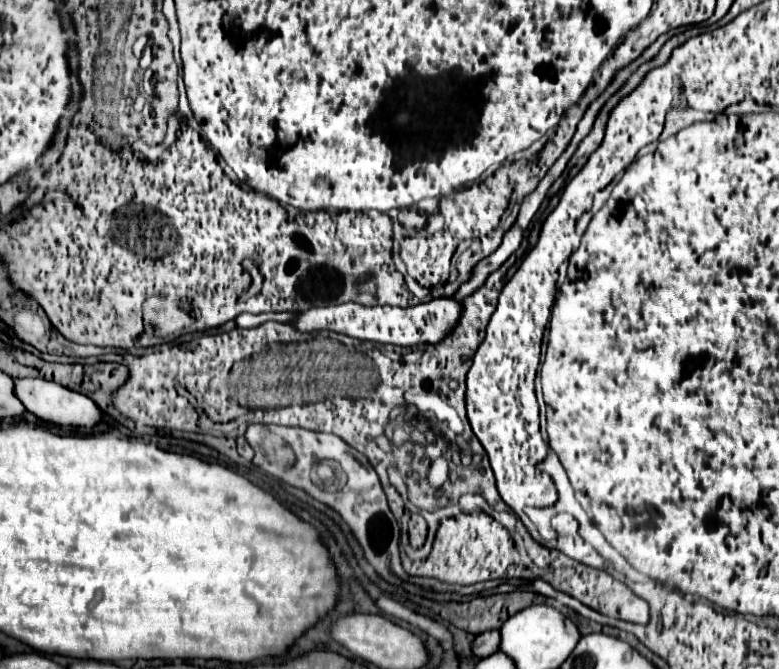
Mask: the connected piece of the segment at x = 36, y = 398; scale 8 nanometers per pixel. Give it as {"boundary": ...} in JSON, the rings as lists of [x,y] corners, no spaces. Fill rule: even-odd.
{"boundary":[[[13,379],[13,389],[17,399],[25,405],[25,409],[37,415],[41,421],[55,423],[55,425],[79,425],[79,427],[93,427],[101,419],[101,409],[83,393],[71,391],[59,383],[45,381],[45,379]]]}

